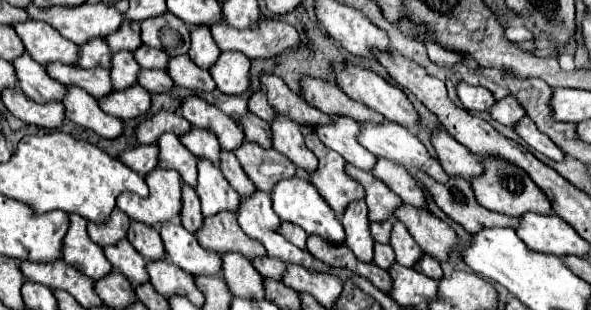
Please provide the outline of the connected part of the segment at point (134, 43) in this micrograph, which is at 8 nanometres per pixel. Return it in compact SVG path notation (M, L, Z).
M123 20L123 26L119 26L119 30L115 34L107 36L107 46L111 52L119 52L119 50L137 50L141 46L141 30L139 30L139 22L131 22L131 20Z

